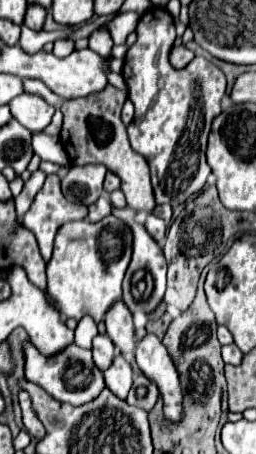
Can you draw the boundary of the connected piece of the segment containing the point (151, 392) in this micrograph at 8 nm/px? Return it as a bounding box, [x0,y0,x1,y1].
[126,374,158,412]

